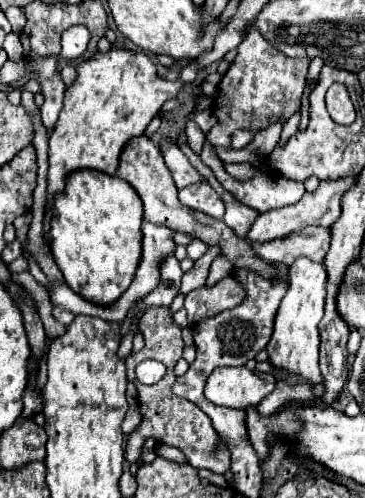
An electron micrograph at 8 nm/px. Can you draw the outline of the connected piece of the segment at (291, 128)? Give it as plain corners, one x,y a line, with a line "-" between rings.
298,111
298,113
295,113
292,117
290,117
290,119
288,119
288,121
286,121
280,135
280,145
284,145
286,141
297,132
299,120
300,111

